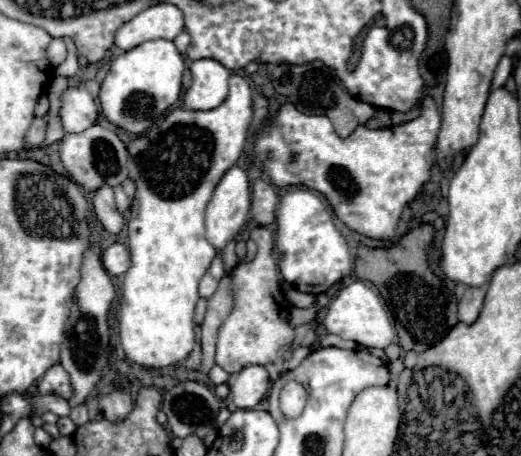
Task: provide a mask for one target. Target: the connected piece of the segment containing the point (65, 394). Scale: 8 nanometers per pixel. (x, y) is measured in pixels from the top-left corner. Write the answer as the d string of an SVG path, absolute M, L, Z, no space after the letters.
M54 364L40 380L36 392L40 396L46 396L46 394L56 394L56 396L62 396L66 400L72 398L72 386L70 386L70 378L66 374L66 370L60 366L60 364Z

